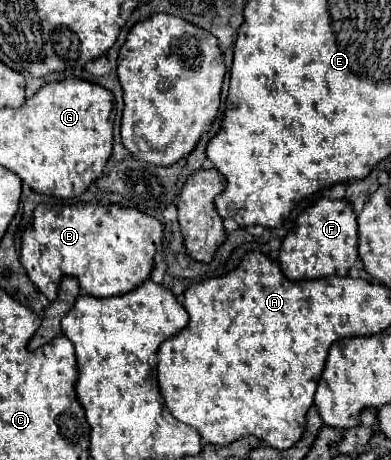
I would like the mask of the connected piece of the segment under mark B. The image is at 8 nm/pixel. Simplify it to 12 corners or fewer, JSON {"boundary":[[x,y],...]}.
{"boundary":[[38,204],[20,262],[110,298],[142,284],[162,224],[118,204]]}

